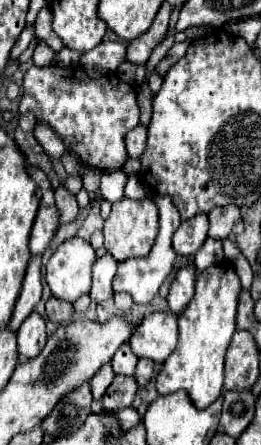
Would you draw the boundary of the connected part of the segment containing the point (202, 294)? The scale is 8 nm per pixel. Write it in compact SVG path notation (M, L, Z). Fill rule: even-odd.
M230 264L212 266L196 278L196 294L178 318L178 346L164 360L156 376L158 394L172 394L186 390L198 410L208 408L222 392L224 382L224 354L236 332L236 306L240 294L240 280Z

